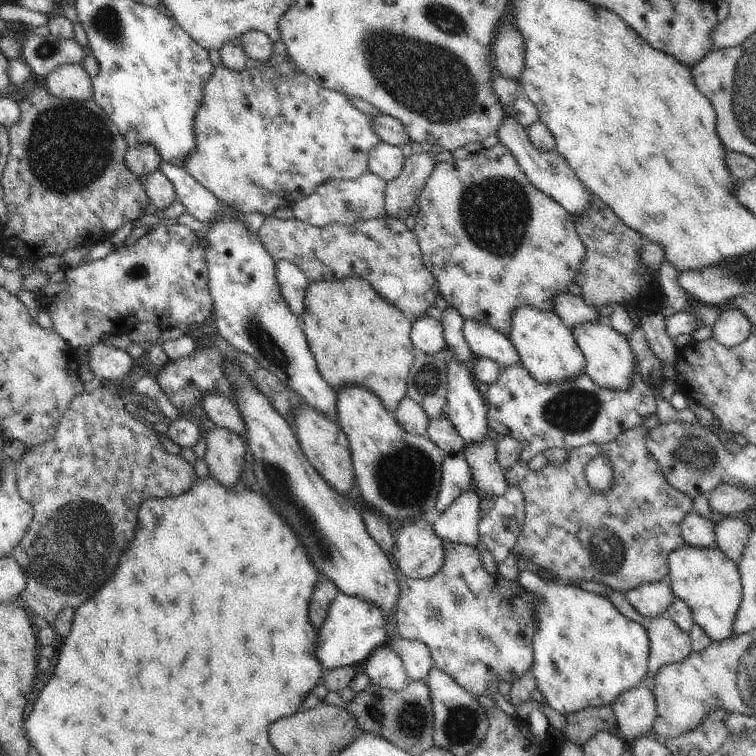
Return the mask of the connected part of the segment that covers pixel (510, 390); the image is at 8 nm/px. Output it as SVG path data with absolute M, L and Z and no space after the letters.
M635 360L632 382L623 391L613 391L598 386L585 372L561 383L540 383L528 369L523 367L521 361L502 367L496 382L493 382L485 392L488 426L493 435L498 438L514 437L520 442L529 442L530 447L525 450L532 450L536 454L543 453L554 446L570 450L588 443L605 445L618 438L623 432L640 425L652 424L657 419L656 396L652 388L642 379L642 374L636 370L637 364L638 360Z

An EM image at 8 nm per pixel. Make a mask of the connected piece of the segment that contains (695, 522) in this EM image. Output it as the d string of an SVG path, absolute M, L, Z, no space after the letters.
M690 511L681 522L681 533L685 544L698 548L717 546L715 539L715 519Z

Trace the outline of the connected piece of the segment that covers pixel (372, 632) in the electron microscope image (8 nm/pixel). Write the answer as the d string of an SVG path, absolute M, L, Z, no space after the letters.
M339 591L329 606L324 624L317 631L317 659L328 671L360 666L376 648L386 644L386 626L388 619L379 604Z

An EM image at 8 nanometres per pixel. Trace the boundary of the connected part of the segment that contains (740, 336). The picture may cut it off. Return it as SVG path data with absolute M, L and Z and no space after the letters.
M732 304L719 314L713 326L712 337L720 344L732 348L748 338L753 326L746 315Z

